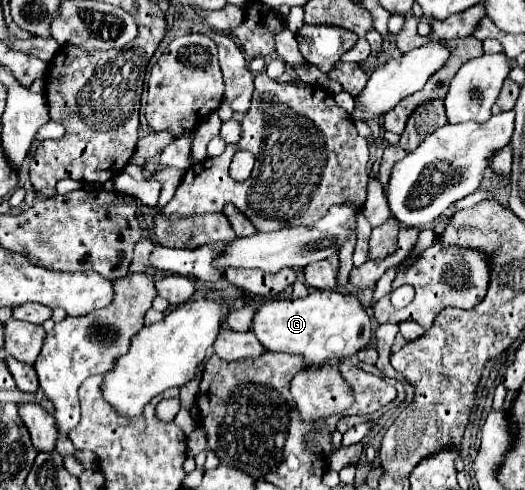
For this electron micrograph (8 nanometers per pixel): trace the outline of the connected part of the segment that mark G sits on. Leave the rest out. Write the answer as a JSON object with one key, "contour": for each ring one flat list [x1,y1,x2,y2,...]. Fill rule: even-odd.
{"contour":[[313,291,305,299,267,301,253,317,253,333,269,351,301,355,309,367,353,357,365,349,373,337,371,319,359,299,339,291]]}

